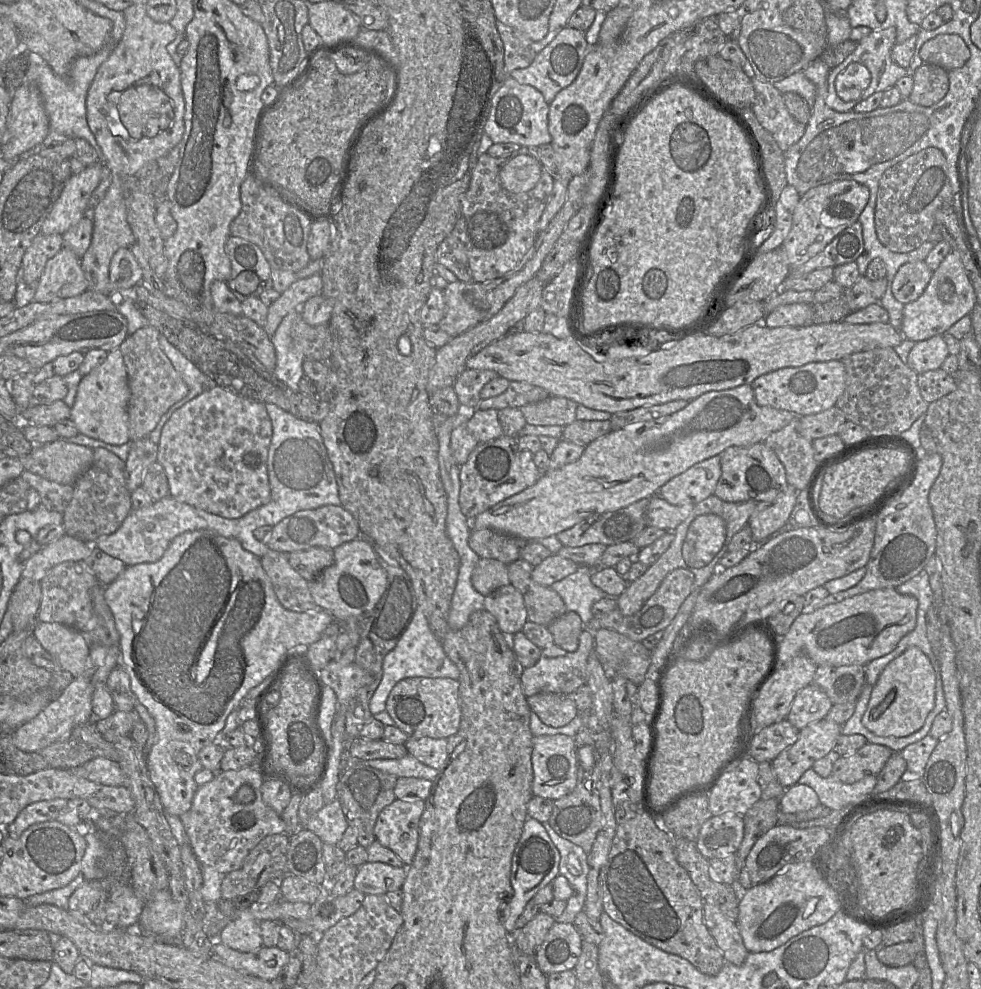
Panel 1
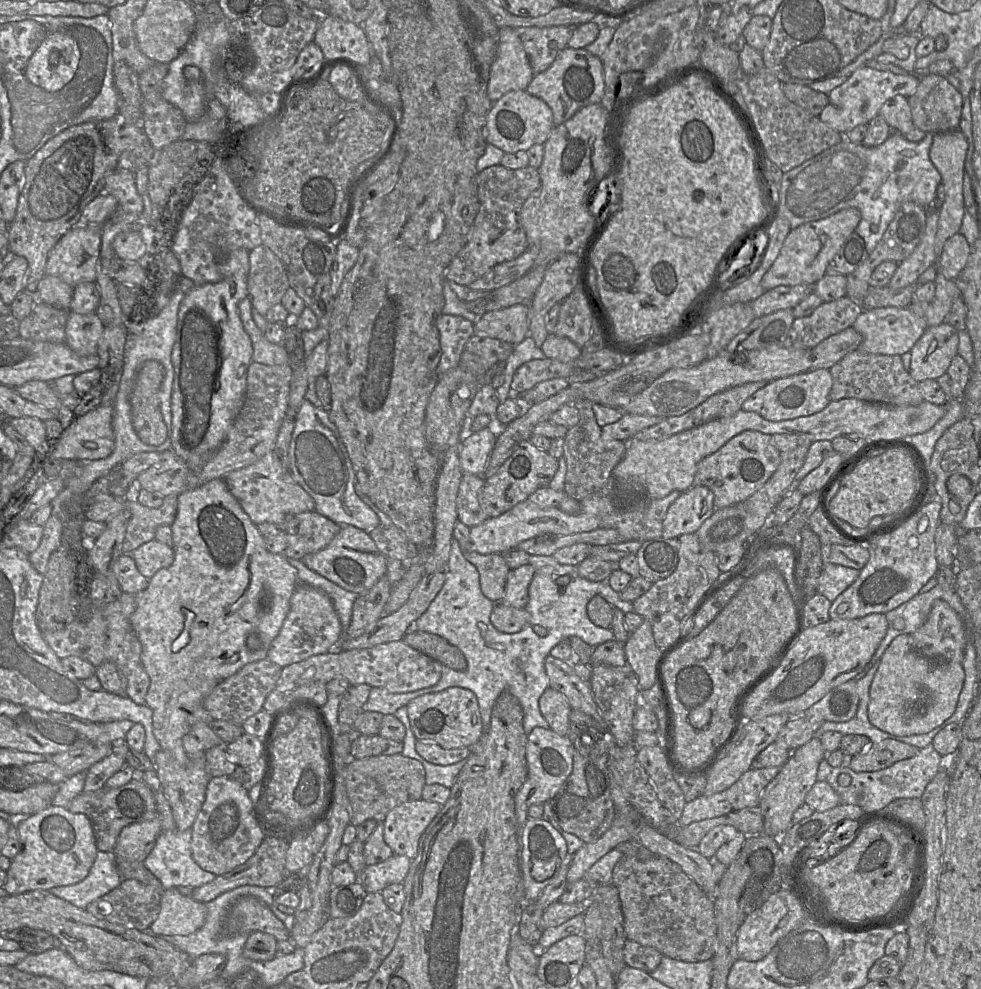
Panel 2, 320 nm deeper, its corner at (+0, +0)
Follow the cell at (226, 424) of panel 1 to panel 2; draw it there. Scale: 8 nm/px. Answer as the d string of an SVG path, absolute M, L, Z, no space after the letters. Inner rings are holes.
M274 451L268 452L247 467L229 472L224 481L256 526L262 523L285 524L293 515L314 512L313 498L292 479Z

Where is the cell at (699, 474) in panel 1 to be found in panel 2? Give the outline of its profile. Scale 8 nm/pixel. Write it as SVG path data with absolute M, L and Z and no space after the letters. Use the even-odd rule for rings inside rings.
M693 485L688 490L681 492L677 499L670 505L662 523L662 537L679 538L683 534L696 533L705 520L715 511L714 493L705 486Z

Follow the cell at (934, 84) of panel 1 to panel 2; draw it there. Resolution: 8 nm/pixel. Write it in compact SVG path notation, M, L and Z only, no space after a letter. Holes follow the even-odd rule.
M929 73L920 79L914 95L908 98L913 123L925 133L945 133L958 130L963 110L961 92L946 77Z

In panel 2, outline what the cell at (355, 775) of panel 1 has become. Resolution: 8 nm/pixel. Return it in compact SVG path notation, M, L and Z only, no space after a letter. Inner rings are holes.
M402 754L350 759L343 769L343 781L351 805L350 824L355 827L369 819L383 822L396 806L422 799L426 785L423 765Z

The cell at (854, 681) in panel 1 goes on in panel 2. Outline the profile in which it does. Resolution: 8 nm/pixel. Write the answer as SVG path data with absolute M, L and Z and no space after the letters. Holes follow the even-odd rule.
M850 679L832 688L803 712L803 717L813 732L825 721L846 722L855 716L859 704L856 681Z

